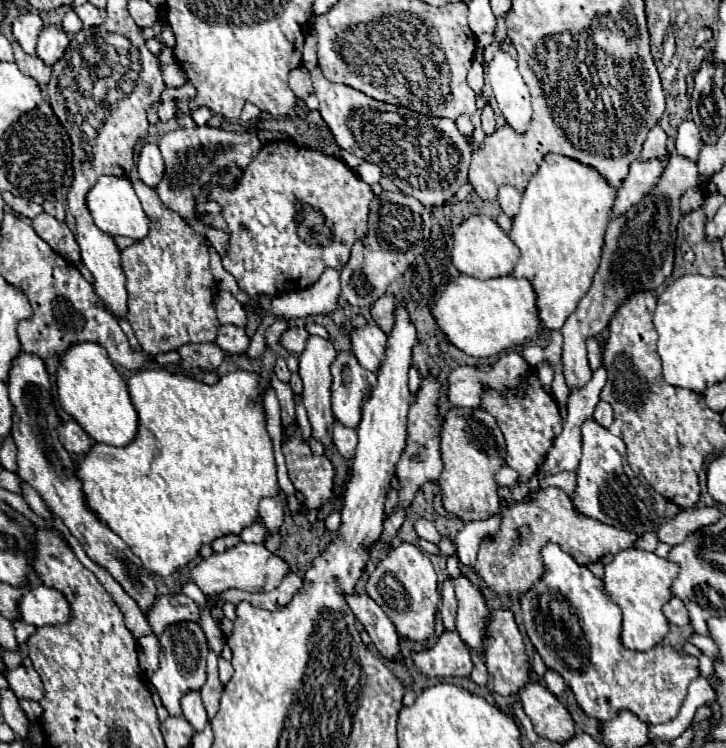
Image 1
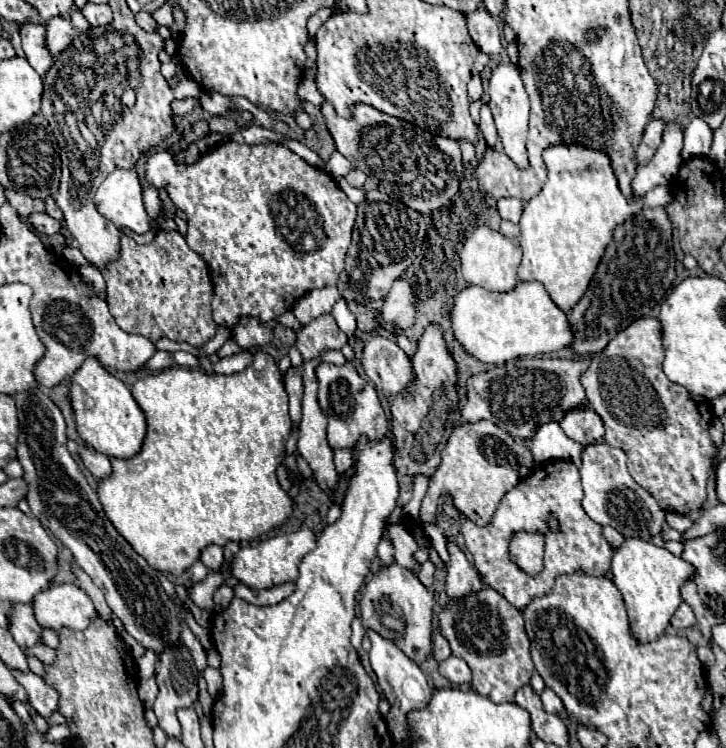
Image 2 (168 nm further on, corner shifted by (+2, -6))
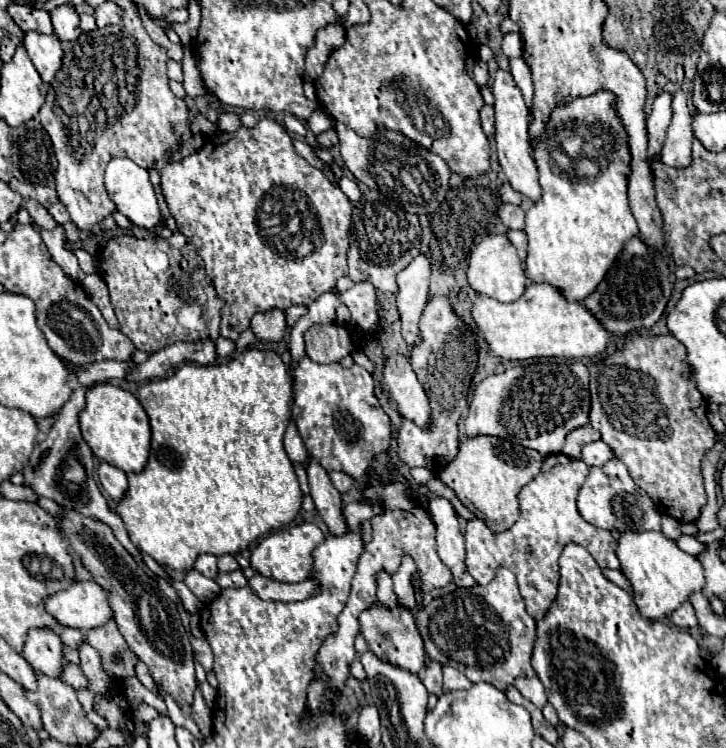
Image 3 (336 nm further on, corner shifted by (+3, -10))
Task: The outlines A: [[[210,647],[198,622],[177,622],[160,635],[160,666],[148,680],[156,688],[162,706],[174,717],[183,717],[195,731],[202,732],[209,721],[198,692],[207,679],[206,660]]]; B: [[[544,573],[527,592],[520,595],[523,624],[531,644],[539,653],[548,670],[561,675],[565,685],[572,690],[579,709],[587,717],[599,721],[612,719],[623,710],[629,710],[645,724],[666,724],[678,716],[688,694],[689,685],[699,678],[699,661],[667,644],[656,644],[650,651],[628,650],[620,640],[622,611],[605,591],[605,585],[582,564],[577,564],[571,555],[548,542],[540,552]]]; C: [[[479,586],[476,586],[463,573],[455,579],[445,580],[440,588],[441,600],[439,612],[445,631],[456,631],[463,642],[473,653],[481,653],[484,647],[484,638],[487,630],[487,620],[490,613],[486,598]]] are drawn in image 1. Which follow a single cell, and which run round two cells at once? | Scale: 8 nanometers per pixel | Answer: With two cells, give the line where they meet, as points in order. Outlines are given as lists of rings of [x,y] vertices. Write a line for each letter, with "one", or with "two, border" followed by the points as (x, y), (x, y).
A: two, border (197, 691), (188, 691), (179, 700), (182, 716)
B: one
C: two, border (452, 579), (456, 601), (456, 630)

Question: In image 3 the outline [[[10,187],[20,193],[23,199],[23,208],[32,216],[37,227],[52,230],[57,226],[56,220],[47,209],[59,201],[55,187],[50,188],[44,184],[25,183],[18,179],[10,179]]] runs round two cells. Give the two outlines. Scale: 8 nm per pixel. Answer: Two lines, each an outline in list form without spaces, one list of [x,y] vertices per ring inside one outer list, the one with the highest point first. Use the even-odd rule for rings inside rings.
[[[10,179],[9,185],[13,190],[20,193],[23,201],[27,199],[36,200],[37,203],[42,204],[46,209],[59,201],[55,187],[50,188],[44,186],[44,184],[25,183],[18,179]]]
[[[27,199],[23,201],[23,208],[28,210],[29,216],[32,216],[37,227],[52,230],[57,226],[57,222],[52,215],[50,215],[50,211],[48,211],[45,206],[42,206],[42,204],[37,203],[36,200]]]

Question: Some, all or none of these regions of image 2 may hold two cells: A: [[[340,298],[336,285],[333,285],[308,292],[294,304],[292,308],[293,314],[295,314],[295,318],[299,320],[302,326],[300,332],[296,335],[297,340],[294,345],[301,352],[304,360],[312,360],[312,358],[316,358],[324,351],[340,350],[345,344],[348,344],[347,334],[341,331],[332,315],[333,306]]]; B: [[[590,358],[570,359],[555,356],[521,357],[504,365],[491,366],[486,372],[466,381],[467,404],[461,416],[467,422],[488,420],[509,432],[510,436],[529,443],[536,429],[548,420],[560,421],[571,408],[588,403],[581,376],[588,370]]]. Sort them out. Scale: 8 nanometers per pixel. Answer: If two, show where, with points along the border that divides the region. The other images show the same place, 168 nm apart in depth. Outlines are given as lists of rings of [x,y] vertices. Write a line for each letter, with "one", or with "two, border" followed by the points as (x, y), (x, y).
A: two, border (331, 313), (322, 313), (302, 326)
B: one

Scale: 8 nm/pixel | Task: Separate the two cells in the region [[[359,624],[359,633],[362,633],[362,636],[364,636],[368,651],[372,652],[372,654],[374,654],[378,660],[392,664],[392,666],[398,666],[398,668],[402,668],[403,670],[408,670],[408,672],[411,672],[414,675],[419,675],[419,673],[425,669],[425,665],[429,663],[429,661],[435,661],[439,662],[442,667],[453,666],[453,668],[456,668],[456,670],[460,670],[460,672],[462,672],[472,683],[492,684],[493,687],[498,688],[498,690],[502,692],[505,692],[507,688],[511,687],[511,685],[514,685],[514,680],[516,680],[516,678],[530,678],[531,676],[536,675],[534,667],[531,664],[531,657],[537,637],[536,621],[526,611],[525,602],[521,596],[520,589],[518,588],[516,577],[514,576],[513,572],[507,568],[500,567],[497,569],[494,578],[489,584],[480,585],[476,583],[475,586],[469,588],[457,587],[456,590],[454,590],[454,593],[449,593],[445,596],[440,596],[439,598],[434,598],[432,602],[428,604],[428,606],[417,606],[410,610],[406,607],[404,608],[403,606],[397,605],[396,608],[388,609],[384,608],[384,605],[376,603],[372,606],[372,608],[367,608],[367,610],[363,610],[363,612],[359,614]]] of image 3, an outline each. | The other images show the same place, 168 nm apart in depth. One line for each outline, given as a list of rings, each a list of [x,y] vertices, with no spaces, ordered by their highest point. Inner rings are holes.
[[[507,568],[497,569],[489,584],[459,588],[454,593],[434,598],[428,606],[419,606],[416,611],[416,627],[424,641],[425,663],[439,662],[460,670],[472,683],[487,683],[505,692],[518,677],[535,676],[531,657],[537,637],[536,621],[528,614],[516,577]]]
[[[376,603],[372,608],[367,608],[359,614],[360,631],[368,647],[378,660],[408,670],[414,675],[419,675],[425,669],[424,641],[416,627],[416,611],[419,606],[412,610],[397,605],[396,608],[384,608],[384,605]]]

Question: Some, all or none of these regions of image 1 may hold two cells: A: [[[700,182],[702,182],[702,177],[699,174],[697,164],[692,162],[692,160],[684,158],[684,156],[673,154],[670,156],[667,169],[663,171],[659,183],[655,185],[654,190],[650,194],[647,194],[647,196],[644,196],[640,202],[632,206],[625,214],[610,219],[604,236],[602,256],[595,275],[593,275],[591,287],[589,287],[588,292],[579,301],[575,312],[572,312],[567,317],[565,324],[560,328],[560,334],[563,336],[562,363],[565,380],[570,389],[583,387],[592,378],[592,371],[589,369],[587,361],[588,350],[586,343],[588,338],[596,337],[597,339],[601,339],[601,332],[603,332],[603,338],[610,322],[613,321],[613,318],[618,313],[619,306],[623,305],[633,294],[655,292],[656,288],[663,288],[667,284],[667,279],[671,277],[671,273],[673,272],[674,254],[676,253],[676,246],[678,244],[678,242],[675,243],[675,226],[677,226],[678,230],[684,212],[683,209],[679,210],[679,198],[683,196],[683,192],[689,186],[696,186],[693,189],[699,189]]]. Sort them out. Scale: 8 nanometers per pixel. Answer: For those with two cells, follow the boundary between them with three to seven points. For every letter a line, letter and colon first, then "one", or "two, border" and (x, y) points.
A: one

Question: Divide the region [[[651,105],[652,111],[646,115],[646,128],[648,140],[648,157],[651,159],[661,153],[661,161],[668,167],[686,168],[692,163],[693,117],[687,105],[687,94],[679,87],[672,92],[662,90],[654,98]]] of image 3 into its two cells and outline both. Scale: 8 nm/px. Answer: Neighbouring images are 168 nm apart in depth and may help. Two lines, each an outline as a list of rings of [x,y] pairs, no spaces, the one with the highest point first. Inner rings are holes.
[[[679,87],[672,91],[673,115],[661,150],[661,161],[668,167],[686,168],[692,163],[693,117],[687,105],[687,94]]]
[[[660,91],[651,104],[652,111],[646,115],[648,160],[661,153],[672,120],[672,101],[672,92]]]

